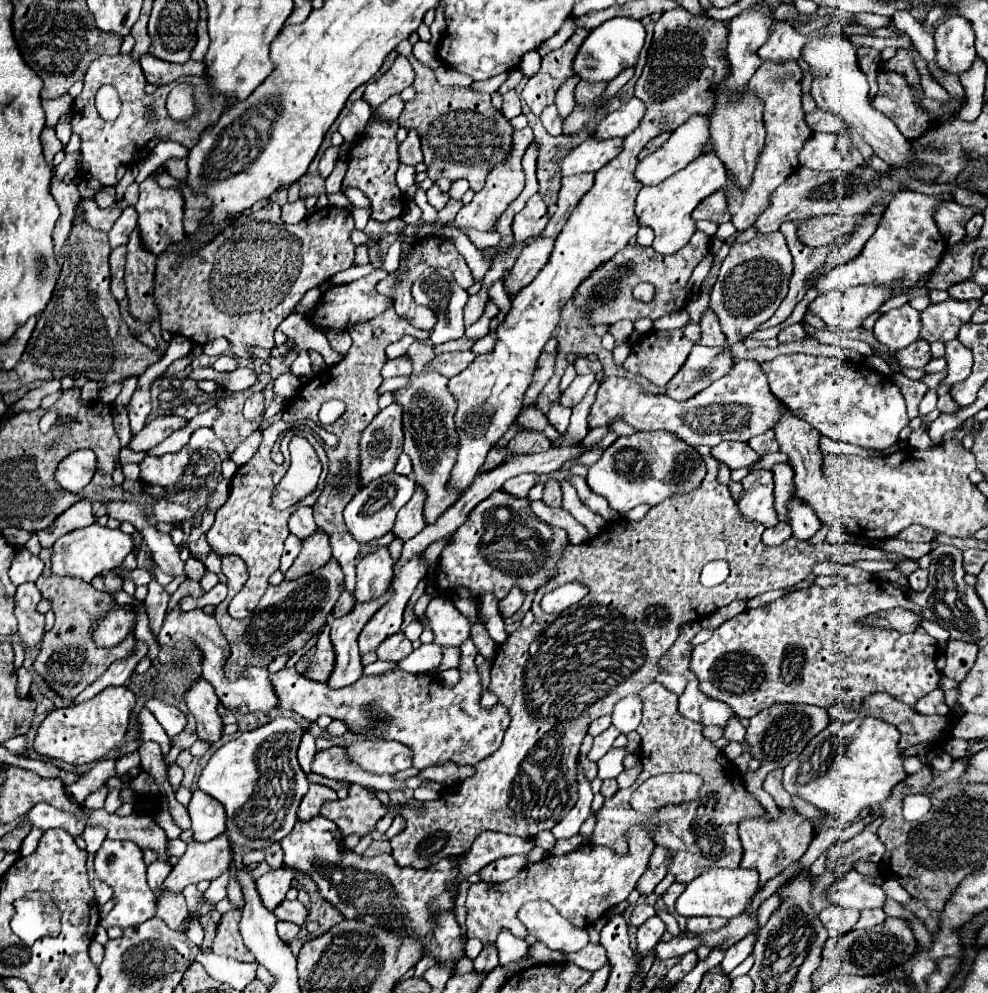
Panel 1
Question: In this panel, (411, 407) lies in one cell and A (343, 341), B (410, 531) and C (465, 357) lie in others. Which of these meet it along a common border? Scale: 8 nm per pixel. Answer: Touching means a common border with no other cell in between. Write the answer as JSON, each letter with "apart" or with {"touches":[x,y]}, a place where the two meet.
{"A":"apart","B":{"touches":[423,502]},"C":{"touches":[434,370]}}

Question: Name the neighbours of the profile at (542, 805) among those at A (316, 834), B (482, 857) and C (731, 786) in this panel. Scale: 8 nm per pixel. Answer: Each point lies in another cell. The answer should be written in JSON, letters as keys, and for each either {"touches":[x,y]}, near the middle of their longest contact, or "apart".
{"A":{"touches":[419,869]},"B":{"touches":[498,832]},"C":{"touches":[644,687]}}

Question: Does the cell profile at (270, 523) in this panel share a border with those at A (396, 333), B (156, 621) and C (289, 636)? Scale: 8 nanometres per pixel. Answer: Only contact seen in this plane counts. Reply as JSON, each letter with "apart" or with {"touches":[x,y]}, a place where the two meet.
{"A":{"touches":[325,478]},"B":"apart","C":{"touches":[242,588]}}

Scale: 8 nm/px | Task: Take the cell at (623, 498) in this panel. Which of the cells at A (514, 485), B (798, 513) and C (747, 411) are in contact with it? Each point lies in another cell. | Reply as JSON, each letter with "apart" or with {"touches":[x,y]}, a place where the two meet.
{"A":"apart","B":"apart","C":{"touches":[671,433]}}

